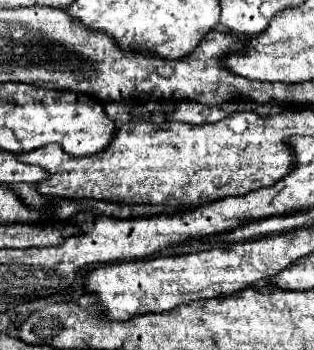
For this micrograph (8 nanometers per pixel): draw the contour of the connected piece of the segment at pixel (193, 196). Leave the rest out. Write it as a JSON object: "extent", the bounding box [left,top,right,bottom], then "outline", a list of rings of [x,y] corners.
{"extent":[21,111,297,205],"outline":[[[253,111],[233,113],[213,125],[129,121],[117,127],[109,147],[101,153],[89,157],[69,157],[61,145],[53,143],[21,155],[21,161],[41,165],[51,173],[47,181],[37,185],[39,193],[45,197],[201,205],[205,201],[217,201],[229,195],[245,195],[261,187],[271,187],[281,181],[281,177],[289,175],[297,167],[293,149],[287,145],[291,135],[297,133],[275,133],[273,117],[261,117]]]}

